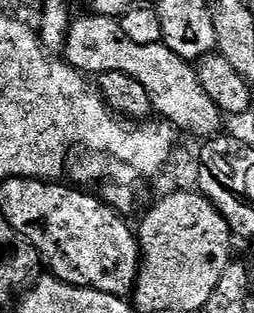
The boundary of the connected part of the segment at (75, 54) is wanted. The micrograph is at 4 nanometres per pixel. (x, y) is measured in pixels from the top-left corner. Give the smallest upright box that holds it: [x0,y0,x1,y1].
[66,17,221,140]

